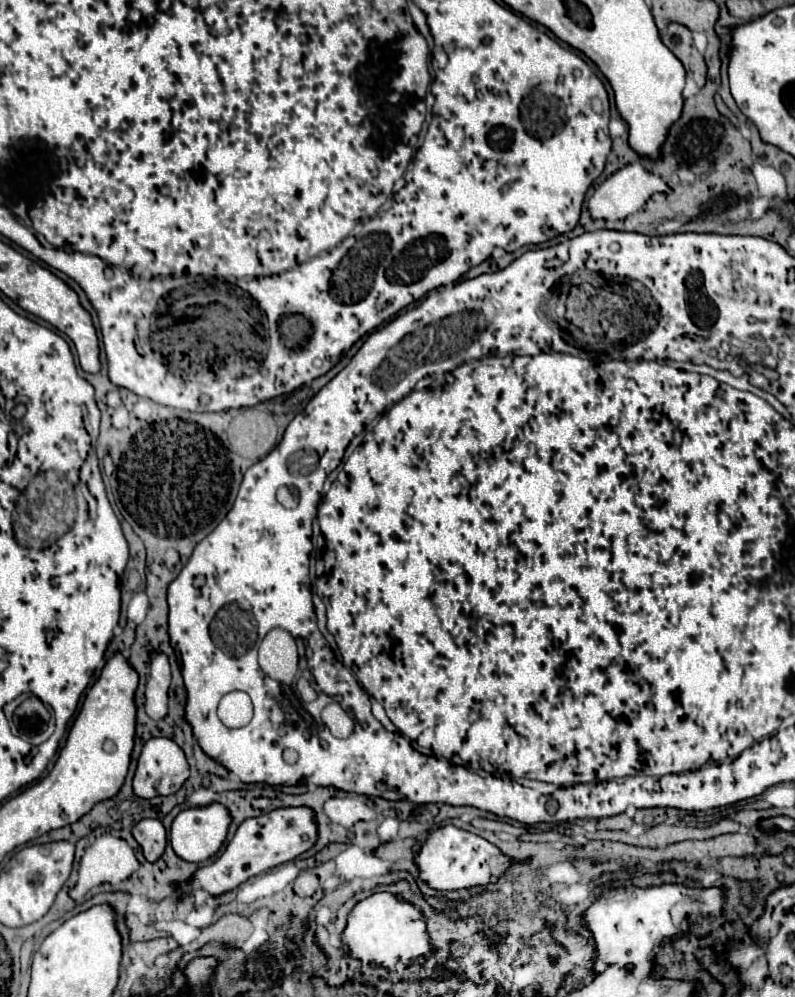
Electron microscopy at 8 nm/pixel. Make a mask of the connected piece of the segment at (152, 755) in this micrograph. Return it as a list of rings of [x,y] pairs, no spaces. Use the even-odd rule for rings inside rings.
[[[150,738],[140,754],[134,792],[140,798],[168,796],[188,780],[190,766],[182,748],[170,738]]]

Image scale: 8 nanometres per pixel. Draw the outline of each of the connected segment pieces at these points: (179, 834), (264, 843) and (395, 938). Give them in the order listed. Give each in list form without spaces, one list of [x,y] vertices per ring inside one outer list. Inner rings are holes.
[[[218,802],[202,806],[202,808],[188,808],[188,810],[182,810],[174,818],[172,830],[170,830],[170,844],[182,860],[202,862],[220,850],[220,846],[226,840],[228,828],[230,828],[230,810],[226,810],[226,806],[222,806]]]
[[[292,806],[292,808],[276,808],[256,818],[244,820],[236,830],[234,838],[230,840],[230,844],[226,846],[224,854],[216,862],[200,868],[190,882],[180,884],[180,890],[204,888],[212,896],[220,896],[260,872],[266,872],[278,864],[298,858],[316,844],[318,826],[314,818],[316,814],[308,806]]]
[[[376,892],[360,900],[348,912],[342,942],[348,958],[384,966],[394,974],[400,974],[408,966],[422,966],[426,958],[434,954],[434,946],[430,944],[430,936],[426,932],[426,918],[422,910],[392,892]]]

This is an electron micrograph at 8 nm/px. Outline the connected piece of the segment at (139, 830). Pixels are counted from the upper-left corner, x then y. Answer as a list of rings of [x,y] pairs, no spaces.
[[[140,820],[132,828],[132,834],[138,840],[138,844],[142,846],[144,856],[150,862],[160,858],[160,854],[164,852],[164,846],[166,846],[166,830],[160,820]]]

